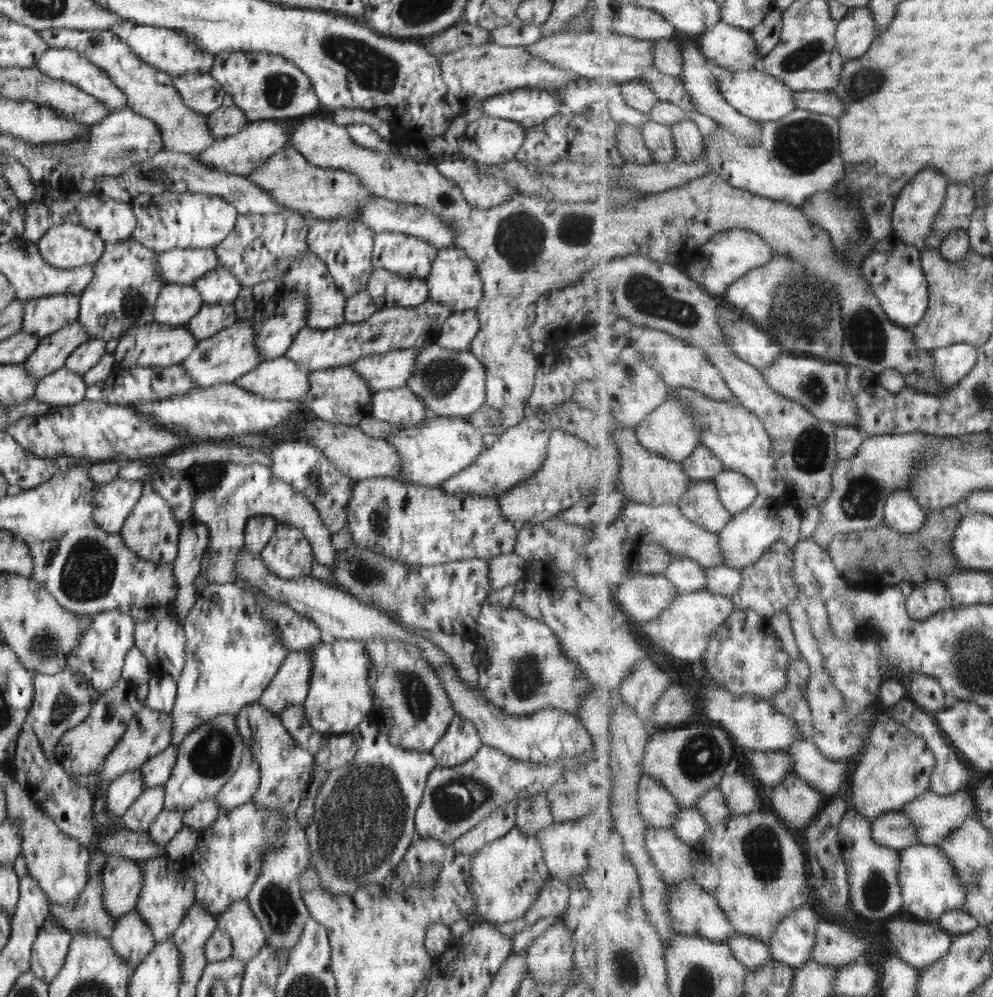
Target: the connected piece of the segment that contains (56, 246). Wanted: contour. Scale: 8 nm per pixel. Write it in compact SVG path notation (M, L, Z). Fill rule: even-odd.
M72 223L51 226L37 243L44 262L58 269L92 265L107 247L98 234Z

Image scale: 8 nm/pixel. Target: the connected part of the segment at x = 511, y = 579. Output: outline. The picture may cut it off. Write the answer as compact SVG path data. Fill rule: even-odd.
M518 553L504 554L488 560L489 590L500 590L522 579L524 557Z

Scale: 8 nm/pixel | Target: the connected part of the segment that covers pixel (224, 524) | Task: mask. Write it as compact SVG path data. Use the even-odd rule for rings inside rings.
M224 461L217 473L210 473L209 485L204 489L200 486L200 493L196 493L192 513L194 519L204 523L210 531L210 540L201 560L201 574L206 575L210 583L226 584L236 582L235 562L240 548L245 546L245 526L248 520L257 516L272 516L280 525L290 526L301 530L310 541L313 556L318 564L326 565L330 570L335 567L336 550L331 542L330 531L324 526L314 505L300 492L296 492L292 485L281 481L273 472L260 462L236 464Z

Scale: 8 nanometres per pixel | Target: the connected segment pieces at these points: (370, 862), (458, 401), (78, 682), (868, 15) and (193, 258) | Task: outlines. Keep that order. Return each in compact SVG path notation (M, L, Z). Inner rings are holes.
M368 718L358 724L354 730L350 731L350 734L358 748L356 756L352 762L347 763L345 766L342 766L342 768L332 769L328 772L328 779L324 779L324 785L320 787L320 793L316 795L315 813L309 823L309 827L306 828L309 842L308 850L312 858L315 859L314 866L316 866L319 872L321 885L333 895L352 894L359 888L367 888L367 886L373 882L380 882L382 878L386 878L386 876L392 874L399 866L411 846L412 834L414 834L415 831L415 810L418 805L420 805L420 800L422 799L429 775L436 769L436 766L438 766L436 760L434 760L432 754L428 751L404 750L400 747L392 746L392 744L388 742L388 738L380 733L379 728L369 721Z
M428 341L423 347L420 347L421 353L416 357L412 379L406 381L406 387L415 395L424 399L427 409L431 416L436 417L462 417L468 418L474 414L485 401L484 383L486 383L486 370L484 365L475 357L475 354L469 350L455 351L438 346L436 341Z
M65 667L57 673L36 674L33 678L33 687L35 688L33 703L29 708L26 721L30 724L32 733L40 739L46 759L55 760L54 751L60 737L84 722L99 694L93 684L83 677L83 674Z
M852 7L839 24L840 51L850 59L860 58L870 52L881 34L882 29L871 7Z
M214 247L156 252L156 270L160 272L160 280L166 285L193 285L196 280L219 266Z

